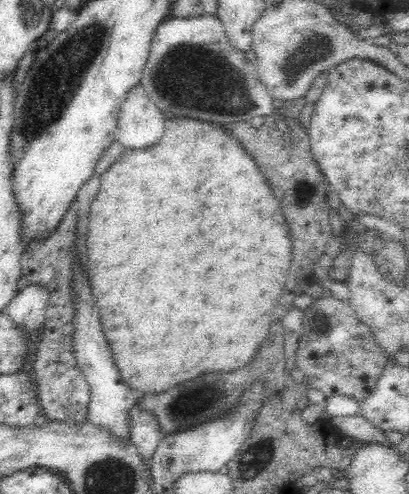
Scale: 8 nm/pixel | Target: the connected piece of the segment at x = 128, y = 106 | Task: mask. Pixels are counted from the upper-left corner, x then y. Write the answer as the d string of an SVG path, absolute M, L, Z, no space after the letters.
M138 83L128 92L117 120L117 140L125 149L144 149L154 146L164 136L168 119Z

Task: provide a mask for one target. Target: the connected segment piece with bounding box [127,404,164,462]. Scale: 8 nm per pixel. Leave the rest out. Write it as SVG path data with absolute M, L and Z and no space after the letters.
M136 404L132 405L127 413L129 414L130 438L140 455L144 457L144 461L148 462L152 460L164 436L160 431L160 423L156 421L156 415L140 409Z

